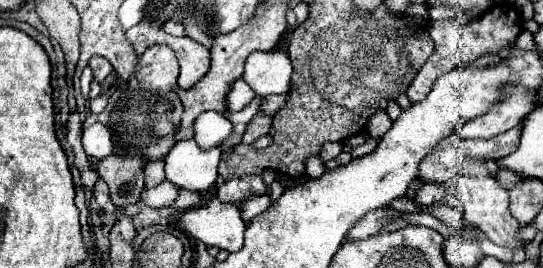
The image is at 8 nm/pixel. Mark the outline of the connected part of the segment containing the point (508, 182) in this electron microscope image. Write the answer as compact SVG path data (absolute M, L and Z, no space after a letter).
M496 170L496 178L498 178L498 182L500 182L504 188L508 188L508 190L522 182L516 174L512 174L512 172L508 172L508 170Z

